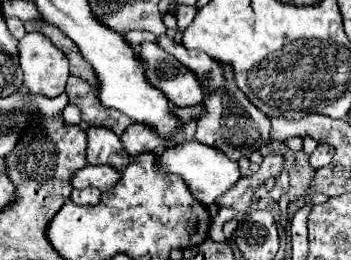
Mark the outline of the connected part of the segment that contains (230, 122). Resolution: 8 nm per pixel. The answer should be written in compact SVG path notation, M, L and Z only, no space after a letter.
M226 65L228 71L228 85L224 89L216 89L214 93L206 93L204 97L204 105L206 105L206 113L202 113L200 121L198 121L198 129L196 129L196 141L210 145L214 149L220 149L222 153L226 153L232 161L238 161L240 157L250 157L258 145L262 145L262 139L270 139L270 121L268 117L264 117L264 113L260 113L260 109L256 109L248 97L244 97L244 93L240 93L240 89L234 83L234 75L230 65Z

